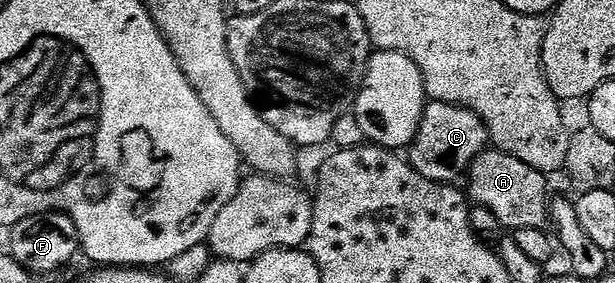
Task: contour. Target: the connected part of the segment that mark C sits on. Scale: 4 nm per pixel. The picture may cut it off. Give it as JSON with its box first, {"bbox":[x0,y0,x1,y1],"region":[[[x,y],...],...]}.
{"bbox":[408,102,488,184],"region":[[[427,102],[420,129],[408,148],[408,162],[416,173],[434,183],[453,184],[467,174],[476,156],[487,150],[488,136],[484,121],[476,112],[459,103]]]}

